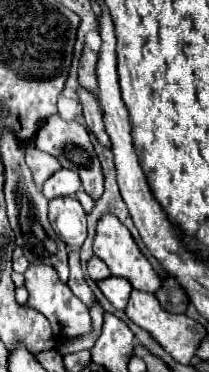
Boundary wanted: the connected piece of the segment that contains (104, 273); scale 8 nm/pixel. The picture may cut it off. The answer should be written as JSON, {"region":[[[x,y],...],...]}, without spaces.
{"region":[[[92,257],[90,261],[88,261],[88,275],[94,279],[94,281],[100,281],[100,279],[106,279],[108,275],[110,275],[110,269],[108,269],[108,265],[100,259],[100,257]]]}

